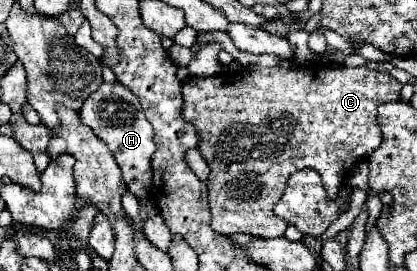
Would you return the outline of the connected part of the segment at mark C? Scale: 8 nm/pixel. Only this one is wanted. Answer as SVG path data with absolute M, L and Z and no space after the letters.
M295 66L295 68L261 68L261 70L243 70L243 72L223 72L217 76L209 76L209 78L187 78L183 82L183 118L187 122L191 122L197 130L199 136L199 152L201 156L205 156L211 174L207 180L207 188L209 188L209 206L211 206L211 228L217 234L229 236L235 232L245 232L257 238L279 238L285 234L285 222L281 218L277 218L273 214L273 206L281 200L285 186L287 186L287 178L291 176L291 172L297 172L301 168L313 168L321 174L323 184L329 192L329 196L337 196L337 192L343 188L351 168L355 166L355 162L365 160L375 148L379 148L381 144L381 130L377 124L377 106L385 104L385 102L395 102L401 100L401 82L395 80L391 74L387 72L379 72L379 70L371 70L367 66L357 66L357 68L349 68L349 66Z

